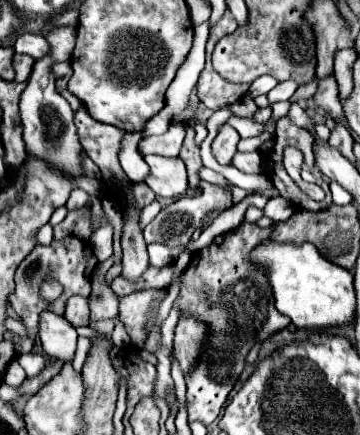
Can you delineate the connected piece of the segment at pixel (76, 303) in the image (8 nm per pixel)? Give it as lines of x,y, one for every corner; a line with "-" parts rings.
71,296
67,300
67,308
65,308
65,318
73,324
73,326
89,326
89,298
85,296

